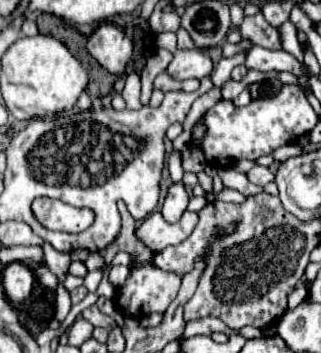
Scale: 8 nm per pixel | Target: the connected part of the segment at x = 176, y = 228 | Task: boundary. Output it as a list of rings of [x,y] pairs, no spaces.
[[[185,211],[183,217],[177,223],[167,223],[161,213],[151,213],[141,227],[137,229],[137,237],[153,251],[157,253],[159,249],[165,249],[167,245],[177,245],[185,241],[197,225],[197,213]]]

